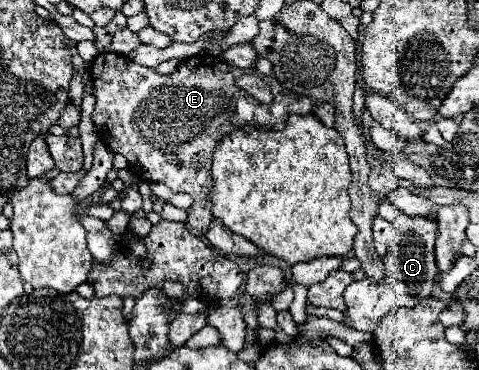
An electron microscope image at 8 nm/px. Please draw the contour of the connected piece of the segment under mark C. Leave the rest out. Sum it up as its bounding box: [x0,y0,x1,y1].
[344,223,438,333]

